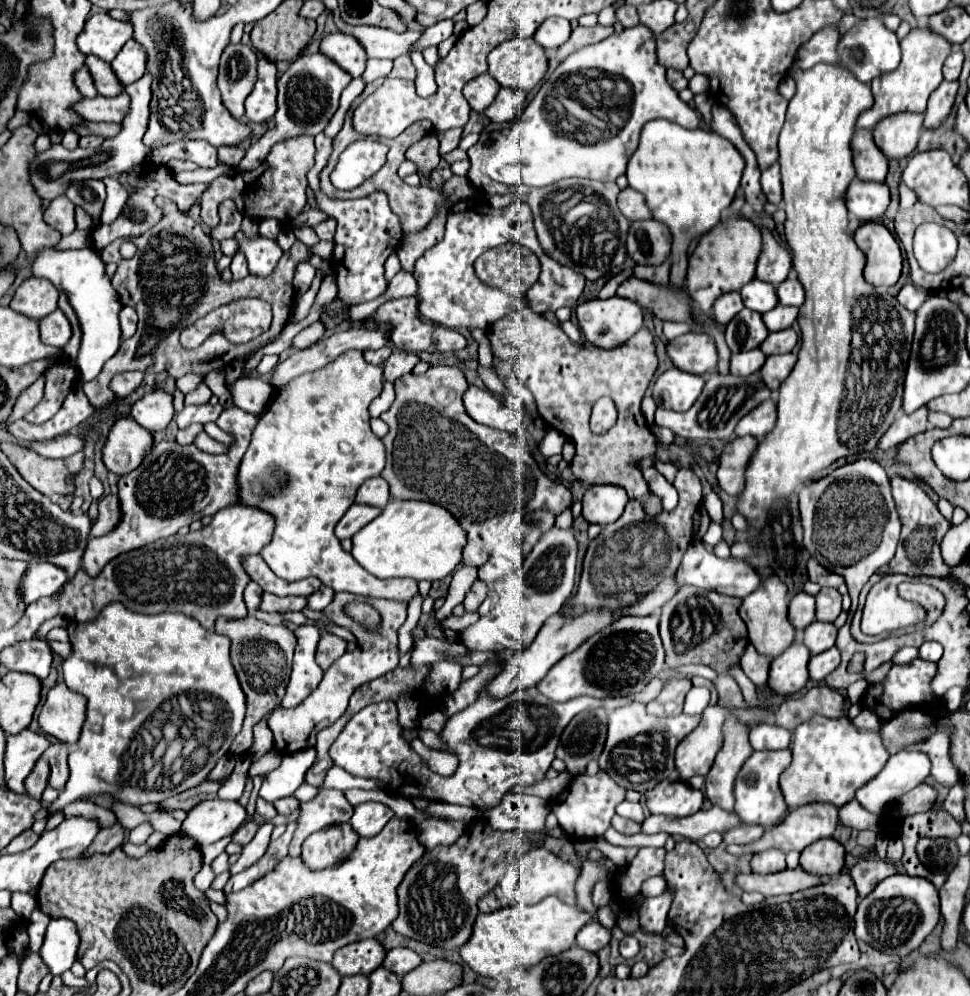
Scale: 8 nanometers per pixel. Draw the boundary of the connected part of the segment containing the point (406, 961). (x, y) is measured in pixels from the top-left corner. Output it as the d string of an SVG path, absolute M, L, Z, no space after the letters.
M393 948L393 950L387 952L387 956L383 960L383 968L395 972L397 976L405 976L413 968L417 968L421 962L423 960L413 950L409 950L409 948Z

